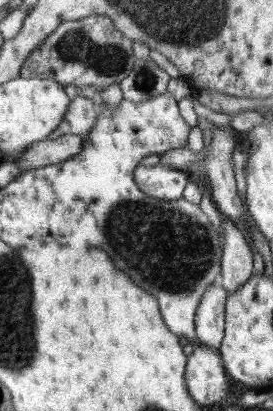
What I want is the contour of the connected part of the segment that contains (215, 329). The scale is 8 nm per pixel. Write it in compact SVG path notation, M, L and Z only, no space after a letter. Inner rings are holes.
M219 282L211 284L211 288L203 294L193 320L195 338L199 346L219 350L225 328L225 302L227 290L223 290Z

